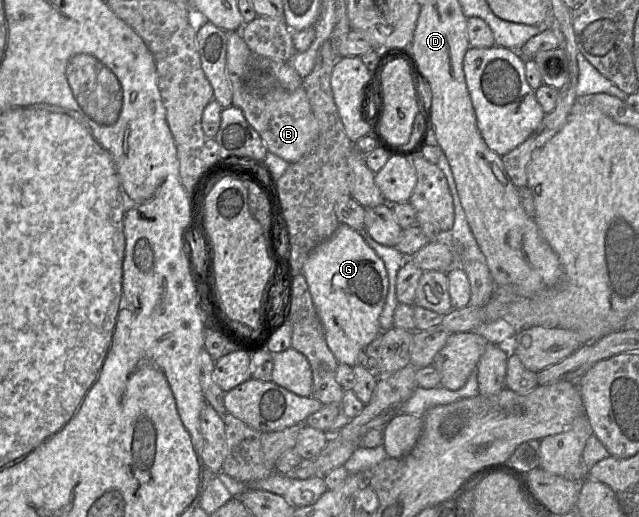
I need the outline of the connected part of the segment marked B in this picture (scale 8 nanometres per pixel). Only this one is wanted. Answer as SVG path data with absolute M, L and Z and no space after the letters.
M226 31L226 32L227 32L227 73L228 73L230 82L231 82L233 106L238 107L242 110L246 120L259 133L268 152L271 152L271 153L277 155L278 157L284 159L288 163L297 162L298 160L300 160L302 158L302 156L305 153L309 152L312 149L312 142L314 140L316 140L316 138L318 137L318 134L319 134L319 124L318 124L316 117L314 116L314 114L312 112L305 89L302 86L299 86L294 91L288 91L288 90L284 89L270 68L256 68L255 67L255 64L253 63L253 57L256 57L256 56L249 49L248 45L242 38L240 31Z

